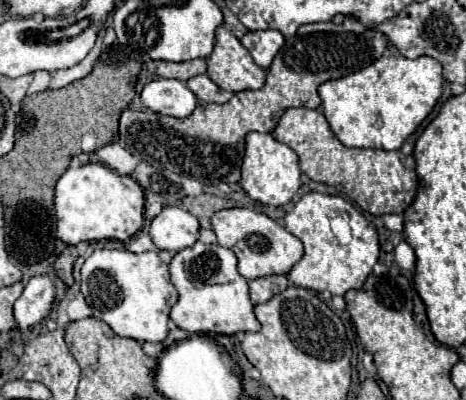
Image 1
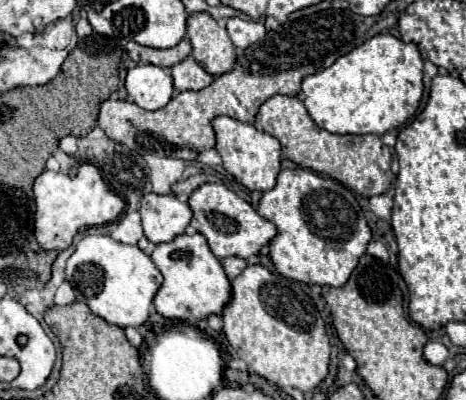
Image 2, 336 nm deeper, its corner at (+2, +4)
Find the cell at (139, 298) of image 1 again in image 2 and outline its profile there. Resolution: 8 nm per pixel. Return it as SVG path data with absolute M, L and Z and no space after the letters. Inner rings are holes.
M85 235L69 257L65 273L67 281L77 291L77 301L85 301L95 315L119 327L143 325L149 319L153 295L163 283L159 269L139 247L119 243L109 235L97 239L95 235ZM87 287L91 287L91 291L87 291Z

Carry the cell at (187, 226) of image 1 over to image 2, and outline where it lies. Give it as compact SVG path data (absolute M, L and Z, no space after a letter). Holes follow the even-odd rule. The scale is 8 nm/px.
M147 193L141 197L141 223L143 233L151 243L167 243L173 237L185 233L191 221L191 209L175 195Z

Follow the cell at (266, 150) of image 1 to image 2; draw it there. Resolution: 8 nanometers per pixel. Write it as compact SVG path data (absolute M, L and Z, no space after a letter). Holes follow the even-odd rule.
M215 117L213 129L217 135L215 149L223 157L223 167L249 191L269 191L275 187L281 171L281 145L279 141L263 131L257 131L251 123L241 123L233 117Z

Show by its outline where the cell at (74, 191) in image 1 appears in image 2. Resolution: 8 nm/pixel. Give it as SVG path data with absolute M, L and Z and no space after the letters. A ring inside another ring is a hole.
M83 163L75 177L55 171L43 171L33 183L33 193L35 193L35 239L39 247L45 251L67 249L79 229L111 223L125 211L125 201L105 185L99 169L89 163Z

